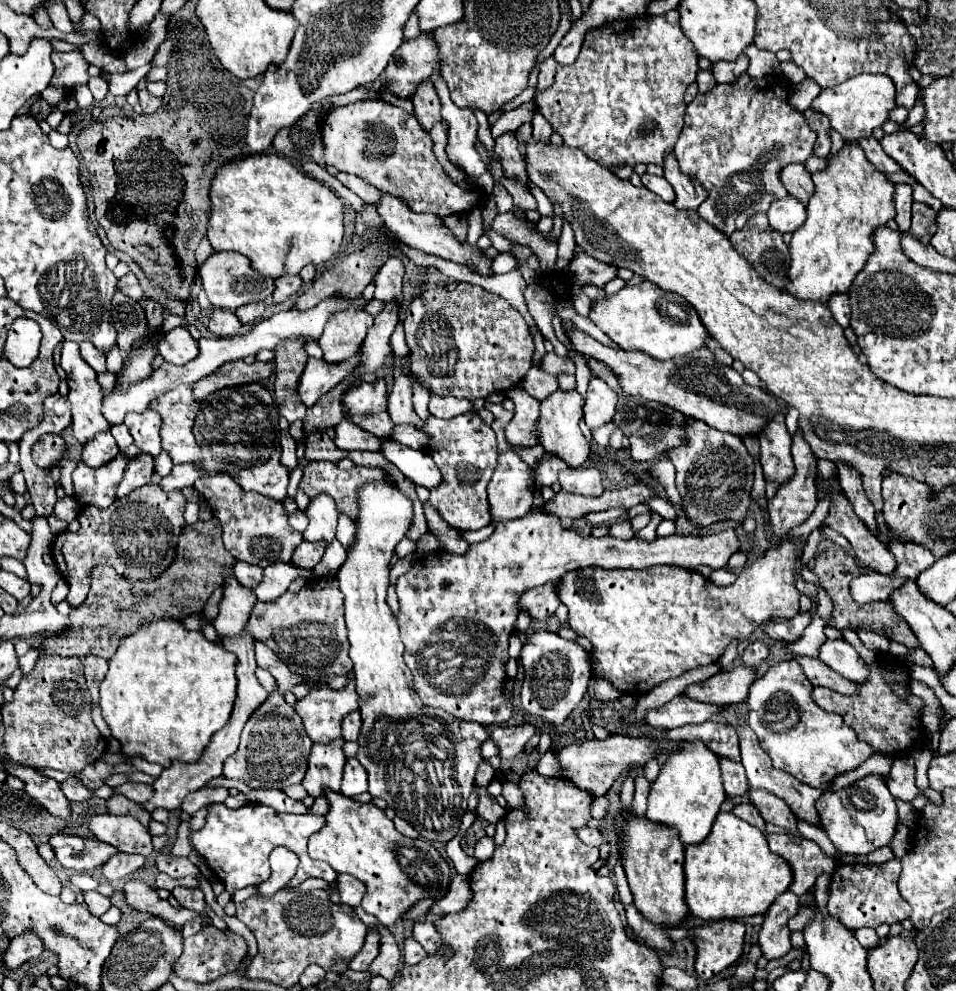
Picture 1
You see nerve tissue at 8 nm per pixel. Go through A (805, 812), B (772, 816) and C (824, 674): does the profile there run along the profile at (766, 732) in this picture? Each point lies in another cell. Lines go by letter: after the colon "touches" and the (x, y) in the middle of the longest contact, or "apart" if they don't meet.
A: touches (777, 768)
B: apart
C: touches (803, 672)

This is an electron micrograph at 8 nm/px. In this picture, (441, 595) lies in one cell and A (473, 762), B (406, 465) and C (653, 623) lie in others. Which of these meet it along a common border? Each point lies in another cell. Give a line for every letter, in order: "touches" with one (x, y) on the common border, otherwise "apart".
A: touches (468, 720)
B: apart
C: touches (629, 567)

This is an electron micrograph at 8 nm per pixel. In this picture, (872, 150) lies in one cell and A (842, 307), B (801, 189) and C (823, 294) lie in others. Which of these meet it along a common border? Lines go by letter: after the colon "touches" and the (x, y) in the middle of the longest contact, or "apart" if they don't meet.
A: apart
B: apart
C: touches (868, 159)

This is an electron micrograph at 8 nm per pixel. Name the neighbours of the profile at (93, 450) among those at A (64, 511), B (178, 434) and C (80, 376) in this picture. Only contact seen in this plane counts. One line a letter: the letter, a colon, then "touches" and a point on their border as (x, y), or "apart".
A: apart
B: apart
C: touches (94, 435)

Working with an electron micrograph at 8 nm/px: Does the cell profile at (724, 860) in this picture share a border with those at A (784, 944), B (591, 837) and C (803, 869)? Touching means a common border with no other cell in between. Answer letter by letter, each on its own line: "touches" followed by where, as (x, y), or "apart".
A: touches (776, 899)
B: apart
C: touches (782, 858)

